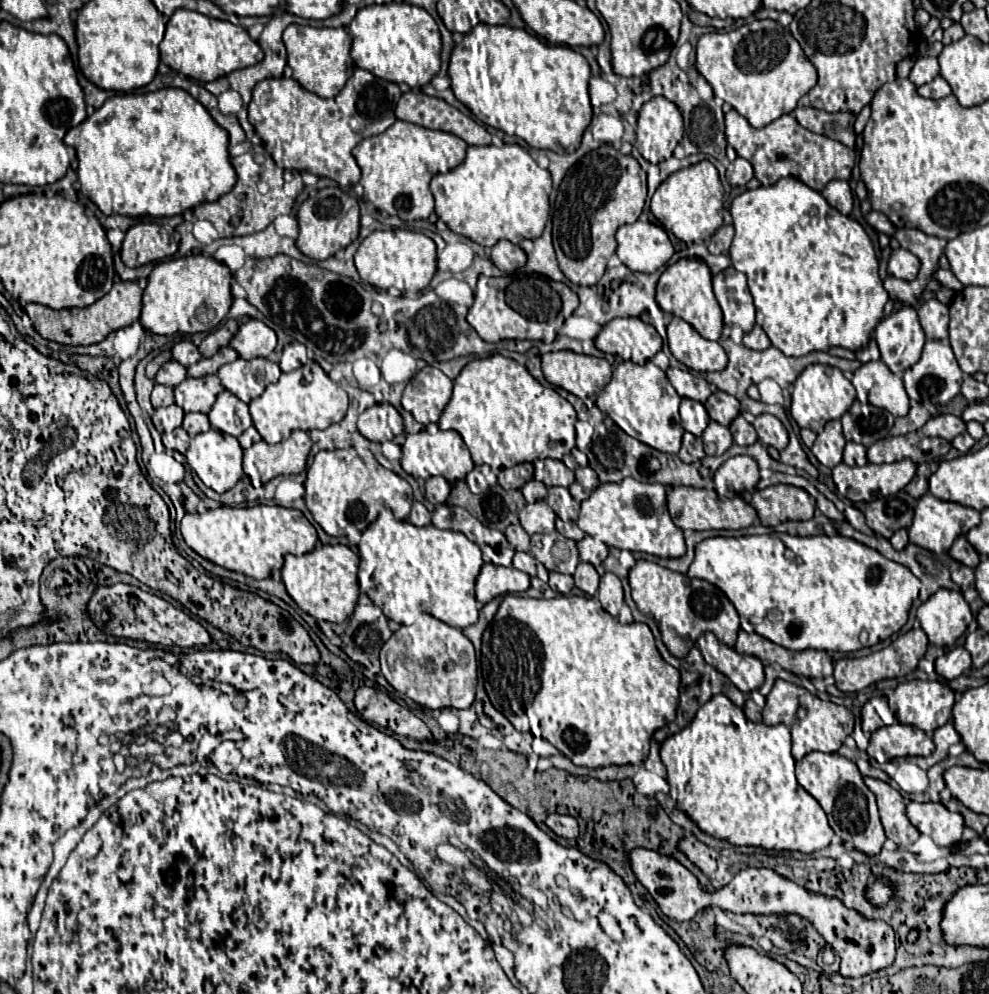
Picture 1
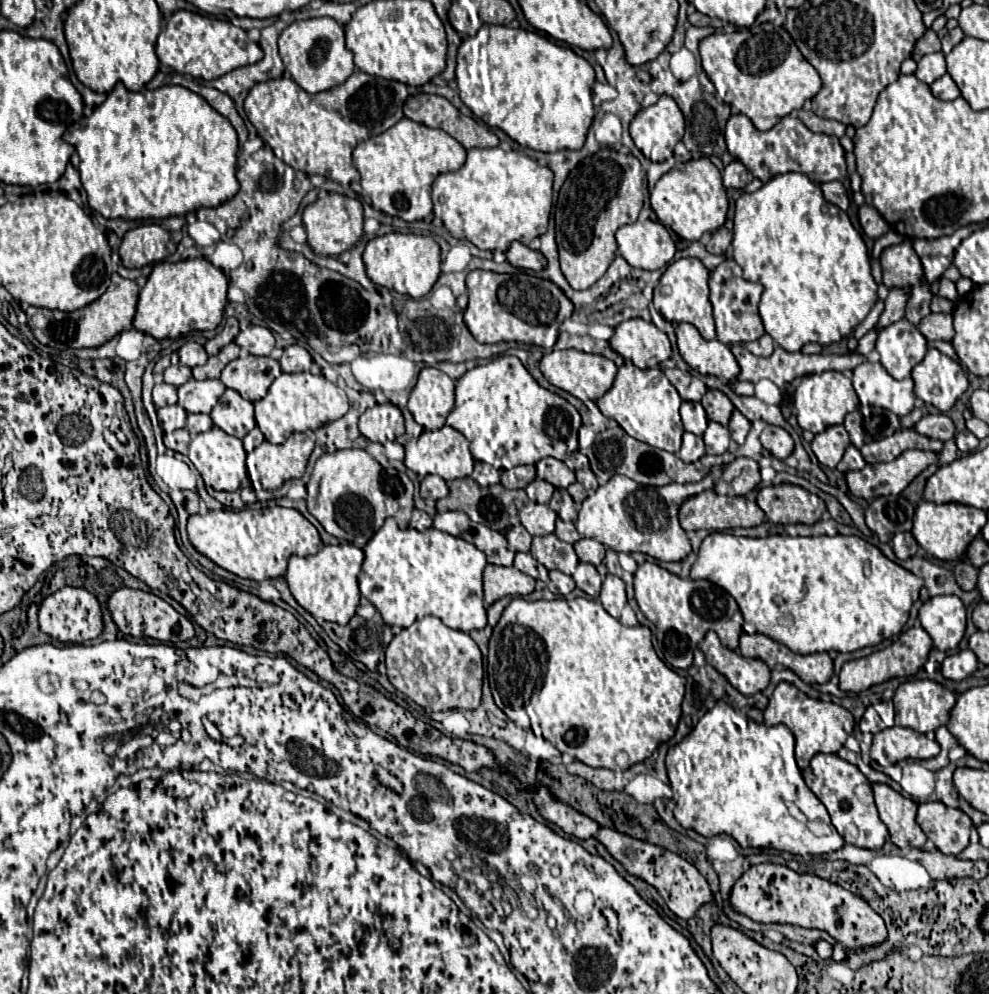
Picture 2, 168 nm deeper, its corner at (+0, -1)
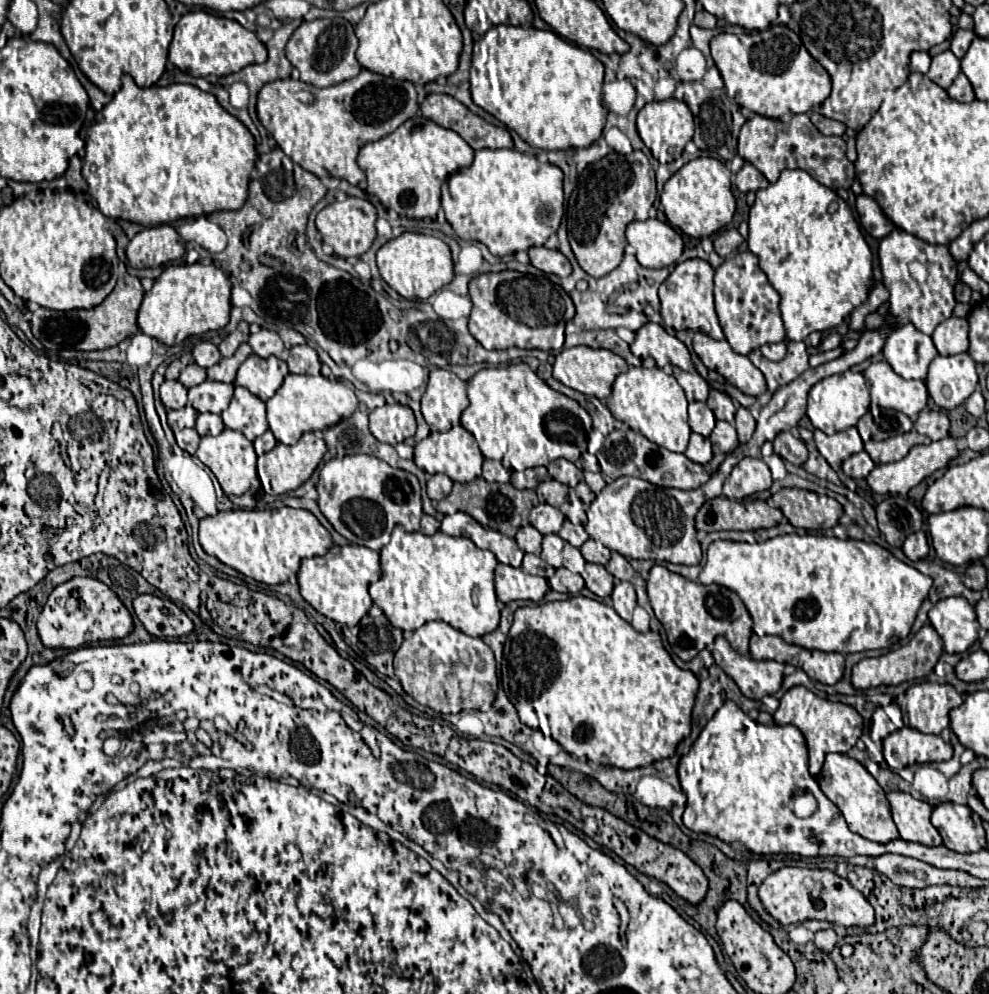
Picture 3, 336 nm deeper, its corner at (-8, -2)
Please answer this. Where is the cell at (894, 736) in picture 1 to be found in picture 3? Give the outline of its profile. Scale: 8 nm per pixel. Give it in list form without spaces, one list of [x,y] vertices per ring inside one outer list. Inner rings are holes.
[[[912,727],[890,733],[882,743],[883,756],[893,770],[917,763],[940,763],[952,759],[952,745],[940,735],[926,735]]]

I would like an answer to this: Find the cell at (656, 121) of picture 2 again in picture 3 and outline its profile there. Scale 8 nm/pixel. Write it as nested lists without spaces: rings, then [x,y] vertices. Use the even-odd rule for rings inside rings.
[[[666,99],[666,101],[652,101],[646,103],[640,113],[638,113],[638,121],[636,121],[640,139],[644,141],[644,145],[652,151],[652,155],[660,161],[660,163],[670,163],[680,159],[684,145],[692,139],[694,135],[694,117],[692,111],[688,109],[688,105],[684,101],[678,99]]]

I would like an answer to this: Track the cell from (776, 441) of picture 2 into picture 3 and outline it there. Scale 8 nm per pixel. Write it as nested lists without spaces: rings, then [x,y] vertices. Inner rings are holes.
[[[780,433],[774,439],[774,453],[794,465],[804,465],[804,461],[808,459],[806,445],[792,433]]]

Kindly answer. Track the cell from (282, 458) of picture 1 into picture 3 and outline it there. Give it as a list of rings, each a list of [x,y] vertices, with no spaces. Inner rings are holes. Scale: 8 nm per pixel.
[[[304,433],[296,445],[274,447],[266,453],[266,471],[272,477],[276,495],[298,489],[310,479],[326,453],[326,443],[318,433]]]

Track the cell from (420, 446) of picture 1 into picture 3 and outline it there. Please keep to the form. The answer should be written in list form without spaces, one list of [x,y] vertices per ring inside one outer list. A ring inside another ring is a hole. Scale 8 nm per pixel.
[[[456,425],[456,427],[452,427],[446,433],[430,433],[426,439],[416,443],[414,461],[416,461],[416,465],[420,469],[424,469],[430,475],[446,473],[452,481],[470,483],[476,477],[480,477],[484,455],[478,449],[478,443],[476,443],[474,435],[470,431],[466,431],[462,425]]]

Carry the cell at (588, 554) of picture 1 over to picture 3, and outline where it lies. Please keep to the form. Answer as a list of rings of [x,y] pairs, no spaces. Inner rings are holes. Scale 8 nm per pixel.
[[[588,539],[588,541],[580,547],[580,551],[582,551],[584,559],[586,559],[586,561],[590,561],[590,563],[606,565],[606,563],[608,563],[608,559],[610,559],[610,549],[608,549],[608,547],[604,547],[602,543],[594,541],[594,539]]]

